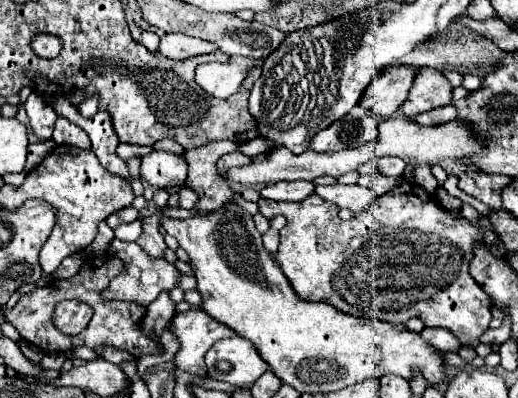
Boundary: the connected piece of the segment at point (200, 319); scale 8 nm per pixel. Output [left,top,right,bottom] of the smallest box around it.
[172,309,238,375]

